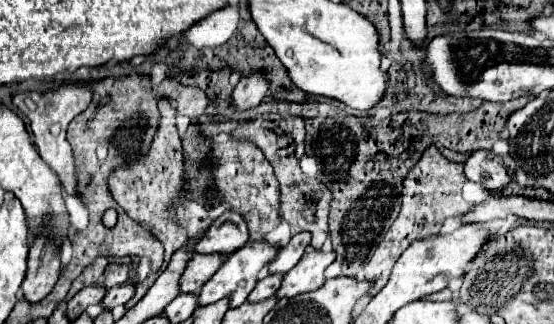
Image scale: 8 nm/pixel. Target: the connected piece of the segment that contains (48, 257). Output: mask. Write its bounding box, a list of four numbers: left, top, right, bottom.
[21,238,59,304]

